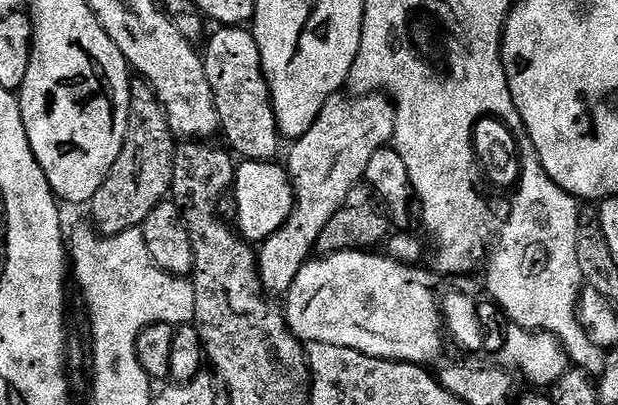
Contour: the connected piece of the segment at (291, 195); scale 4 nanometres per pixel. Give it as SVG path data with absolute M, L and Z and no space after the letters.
M243 160L238 163L235 172L233 199L235 198L235 218L239 221L237 230L252 244L261 244L269 236L273 236L273 232L280 230L290 220L295 207L295 189L291 176L277 163L275 160Z

